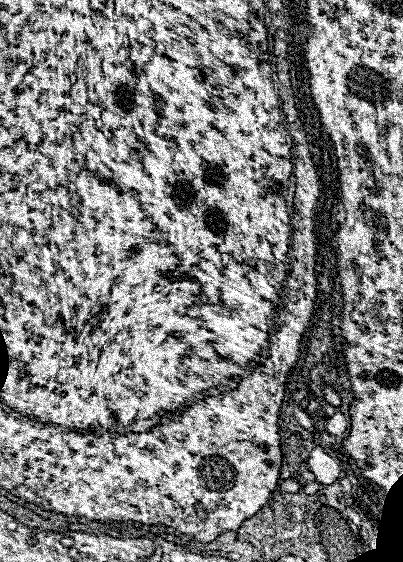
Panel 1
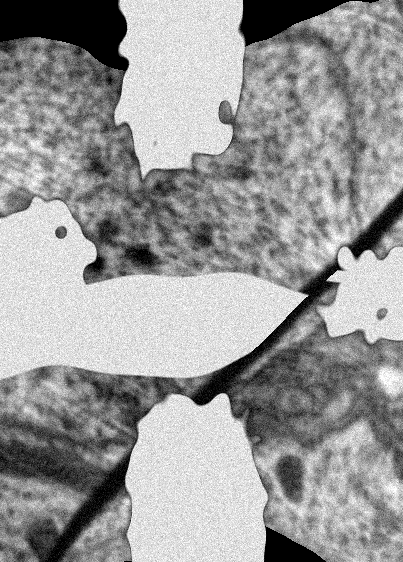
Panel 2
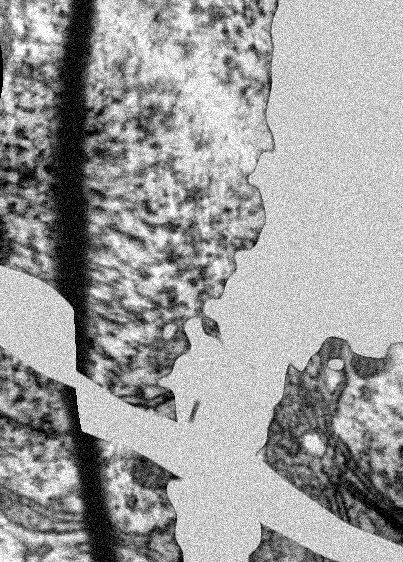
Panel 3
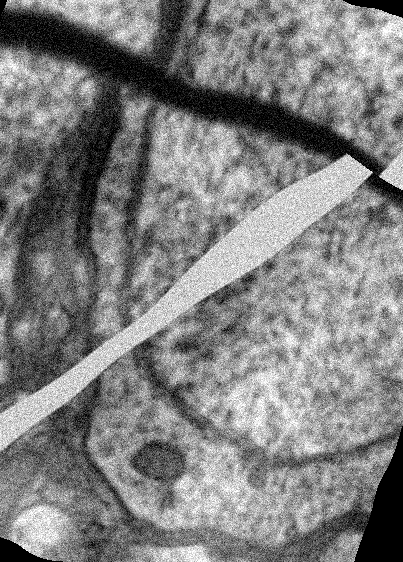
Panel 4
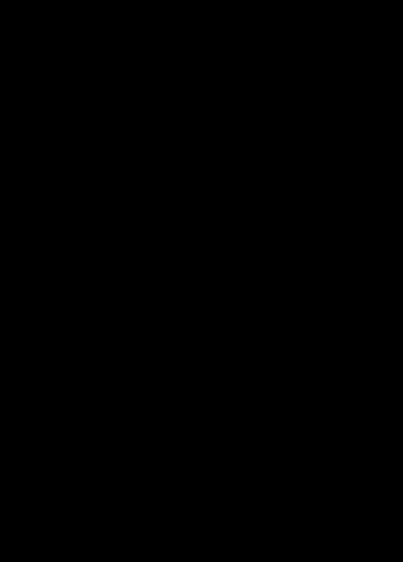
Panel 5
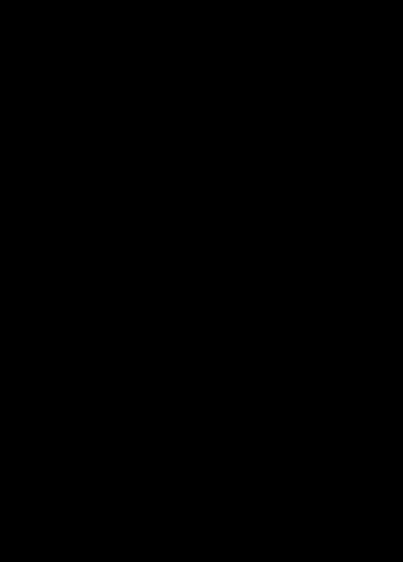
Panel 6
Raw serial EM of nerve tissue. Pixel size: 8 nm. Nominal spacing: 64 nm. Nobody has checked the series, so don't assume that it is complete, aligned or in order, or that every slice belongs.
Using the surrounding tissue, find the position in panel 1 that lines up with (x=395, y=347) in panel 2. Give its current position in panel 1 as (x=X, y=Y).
(x=297, y=469)

